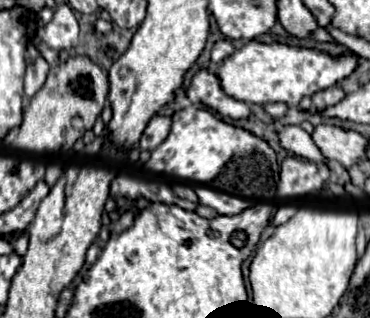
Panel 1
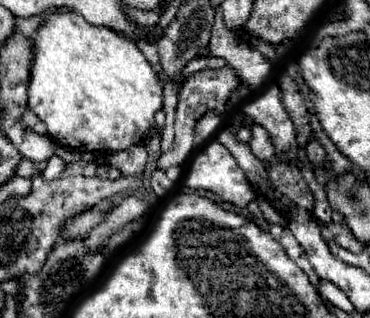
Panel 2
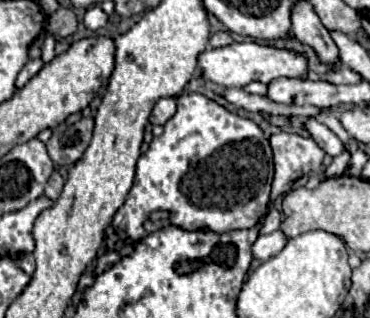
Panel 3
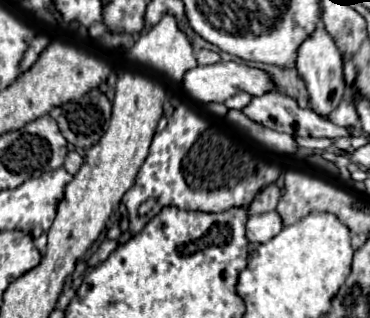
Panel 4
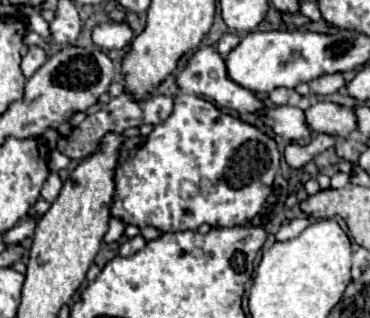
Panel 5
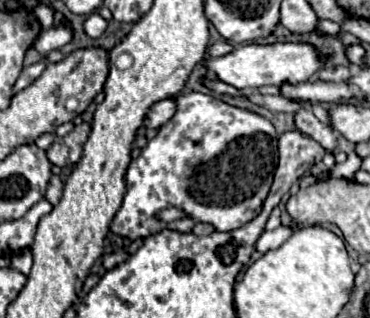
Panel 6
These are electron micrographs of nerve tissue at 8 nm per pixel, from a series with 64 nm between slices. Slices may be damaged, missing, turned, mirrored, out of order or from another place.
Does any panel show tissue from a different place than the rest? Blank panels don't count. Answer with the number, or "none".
2

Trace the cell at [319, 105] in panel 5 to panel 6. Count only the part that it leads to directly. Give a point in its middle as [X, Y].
[358, 125]

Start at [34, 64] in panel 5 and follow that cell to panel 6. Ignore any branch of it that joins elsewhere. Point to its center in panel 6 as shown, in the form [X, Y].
[32, 73]

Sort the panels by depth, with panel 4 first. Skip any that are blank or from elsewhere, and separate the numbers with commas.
4, 3, 6, 1, 5

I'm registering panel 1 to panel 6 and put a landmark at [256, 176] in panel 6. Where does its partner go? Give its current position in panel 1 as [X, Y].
[255, 189]

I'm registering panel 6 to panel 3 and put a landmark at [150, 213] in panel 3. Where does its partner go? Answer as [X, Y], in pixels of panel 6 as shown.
[147, 217]

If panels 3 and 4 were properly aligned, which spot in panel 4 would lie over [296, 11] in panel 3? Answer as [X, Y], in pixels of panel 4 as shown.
[296, 24]

